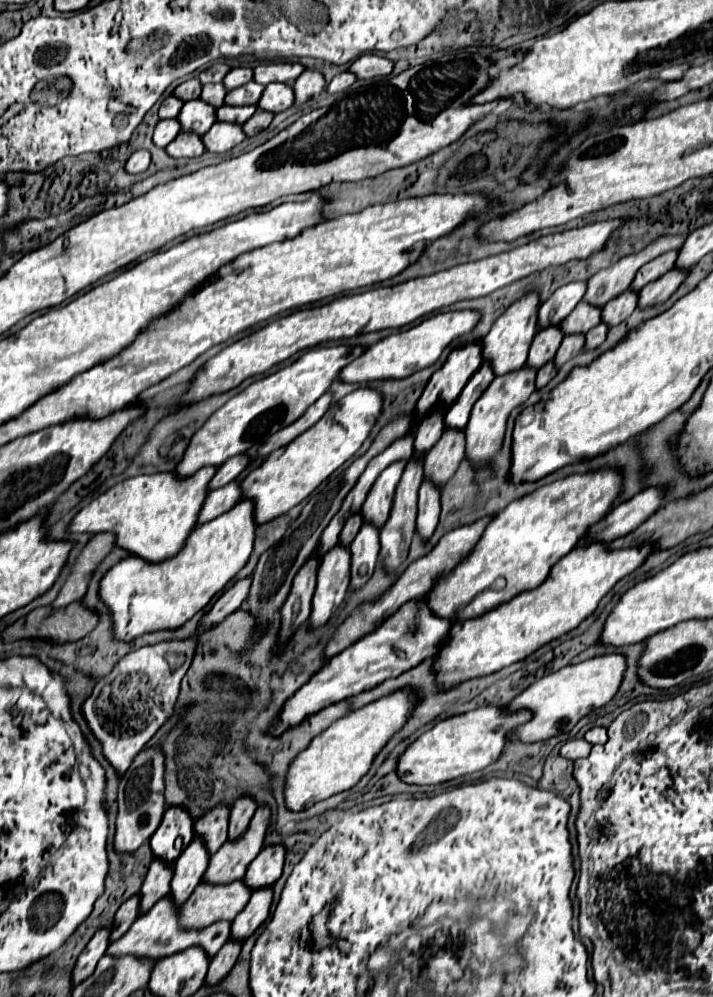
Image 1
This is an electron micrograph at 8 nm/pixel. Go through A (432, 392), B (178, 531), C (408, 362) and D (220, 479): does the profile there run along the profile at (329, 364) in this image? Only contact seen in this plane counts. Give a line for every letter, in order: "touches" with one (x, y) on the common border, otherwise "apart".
A: apart
B: touches (194, 472)
C: touches (349, 363)
D: touches (229, 459)

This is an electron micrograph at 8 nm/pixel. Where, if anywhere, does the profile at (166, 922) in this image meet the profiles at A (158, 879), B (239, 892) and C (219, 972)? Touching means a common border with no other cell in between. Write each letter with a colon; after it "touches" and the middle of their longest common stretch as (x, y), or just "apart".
A: touches (154, 904)
B: touches (197, 929)
C: touches (220, 948)

